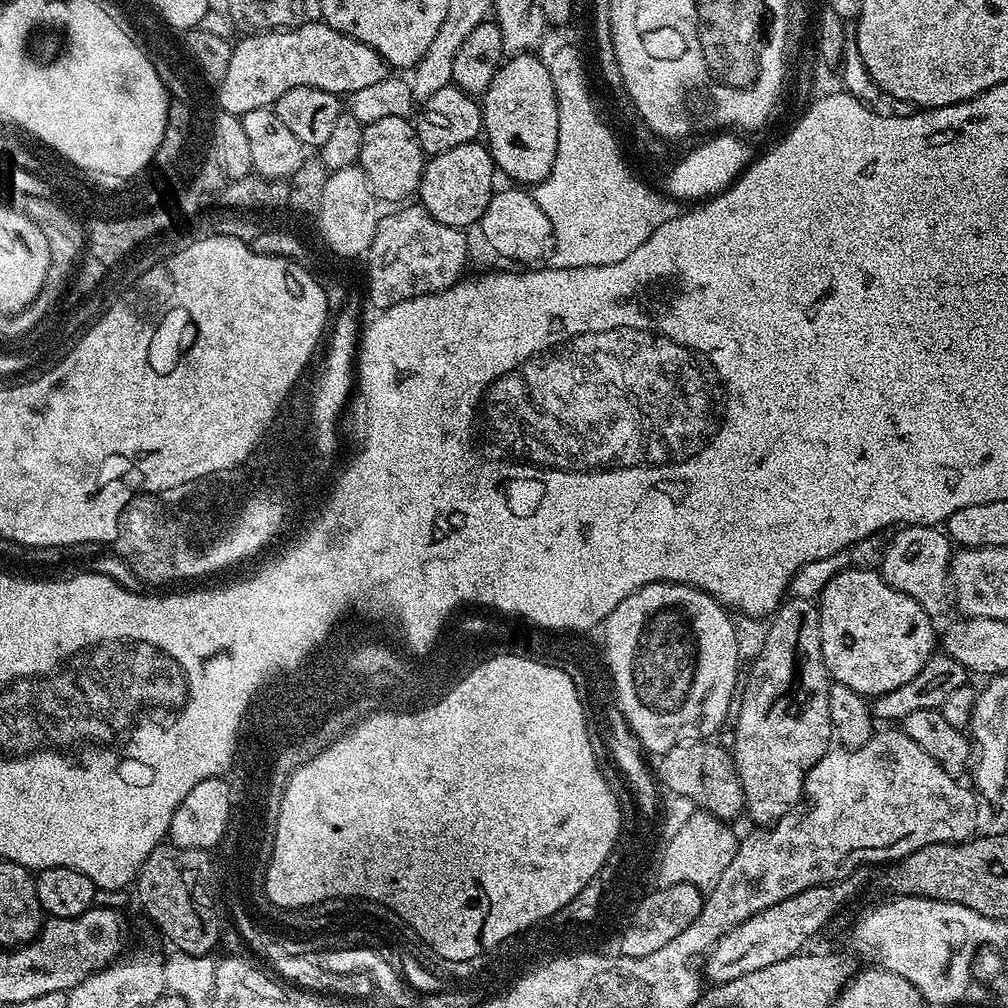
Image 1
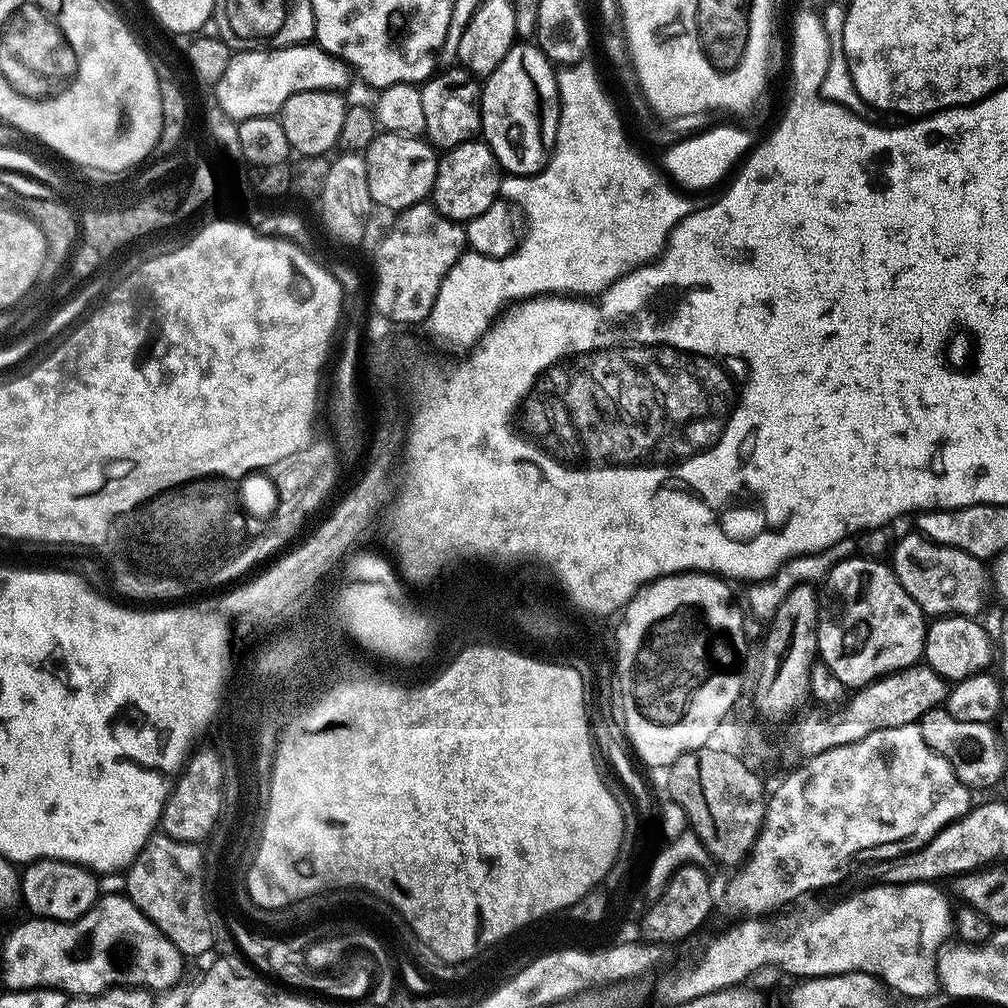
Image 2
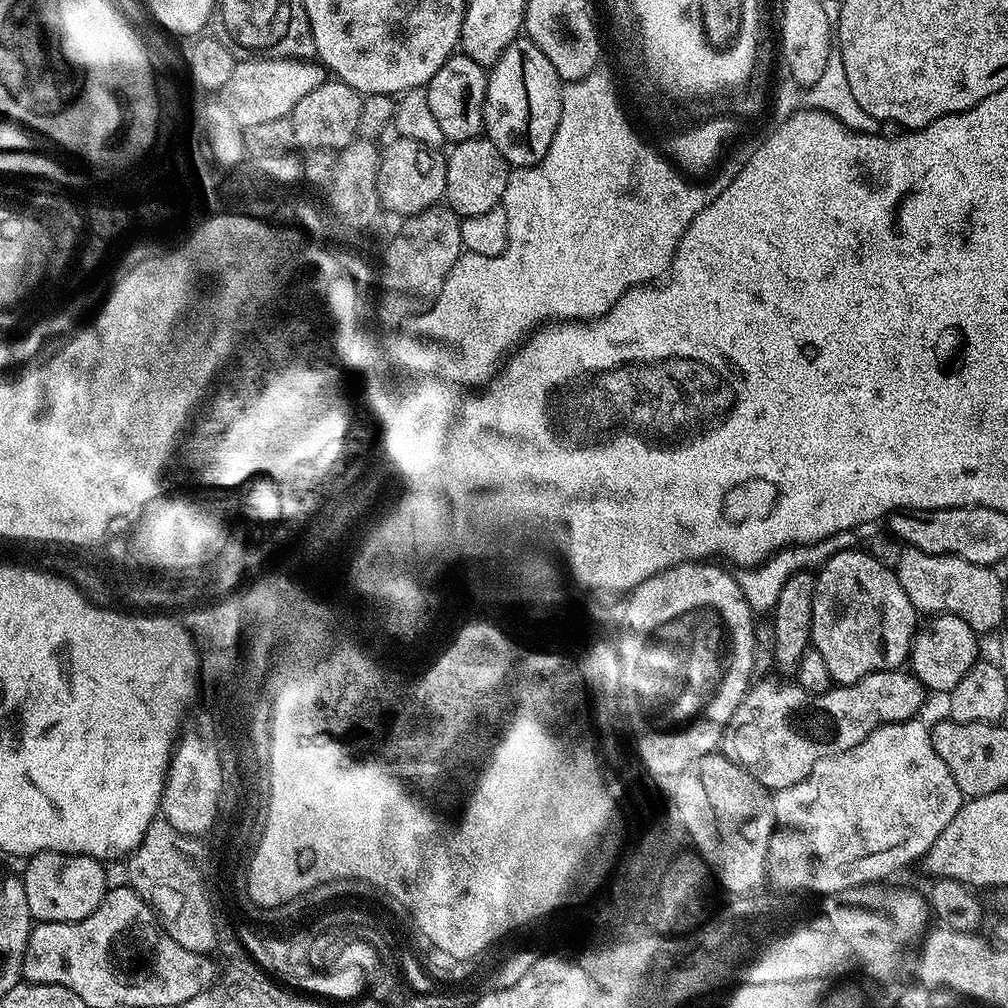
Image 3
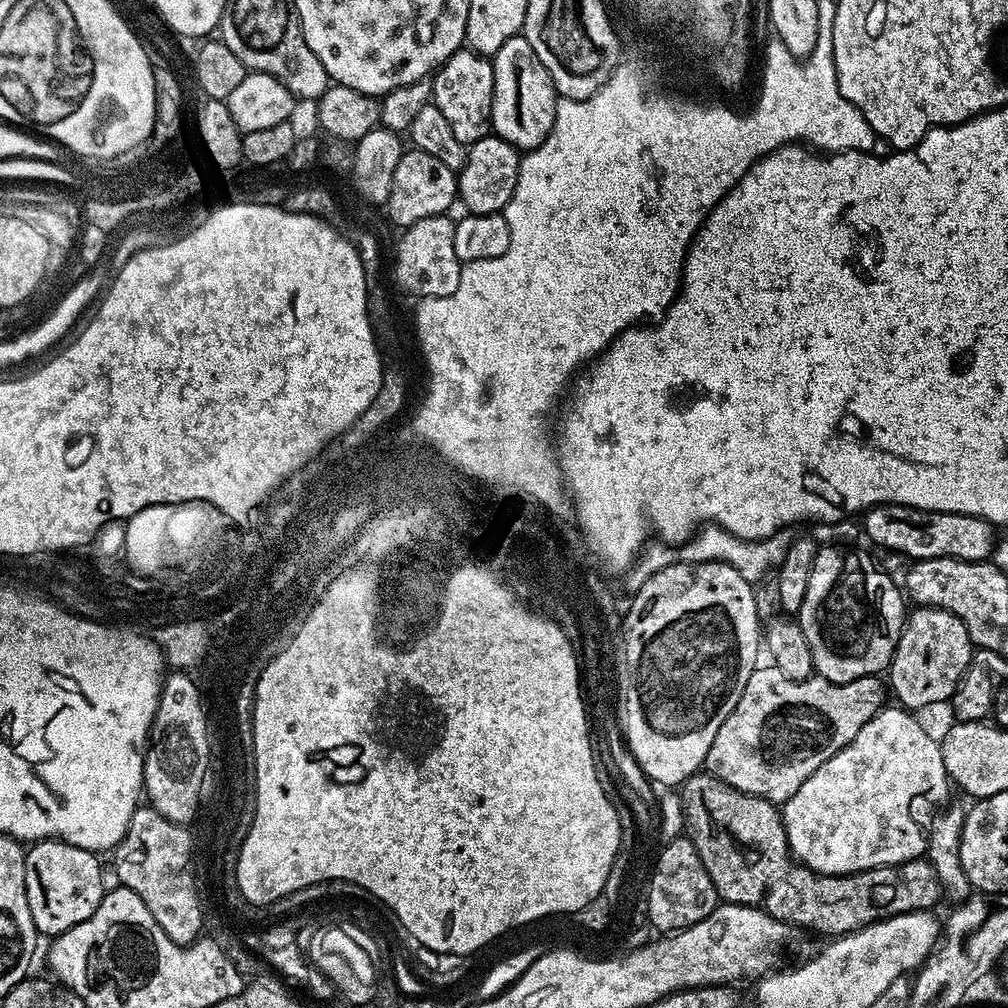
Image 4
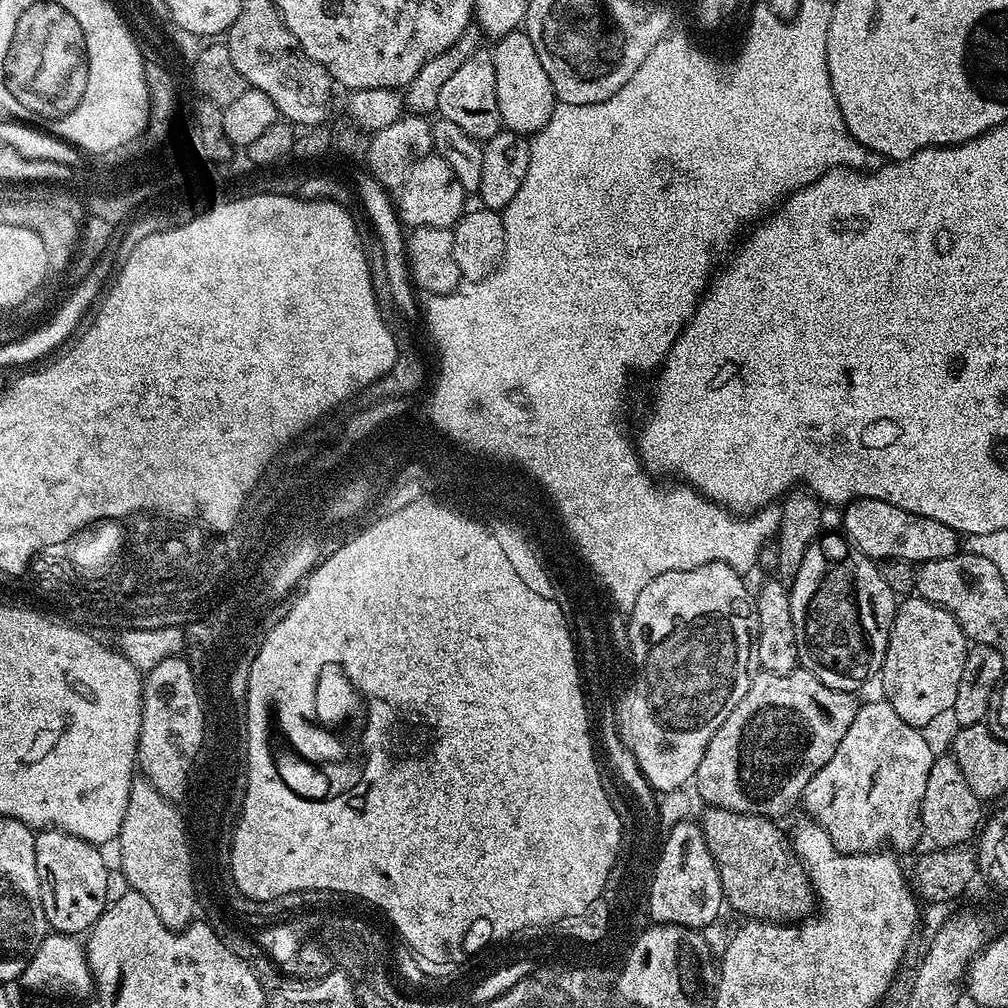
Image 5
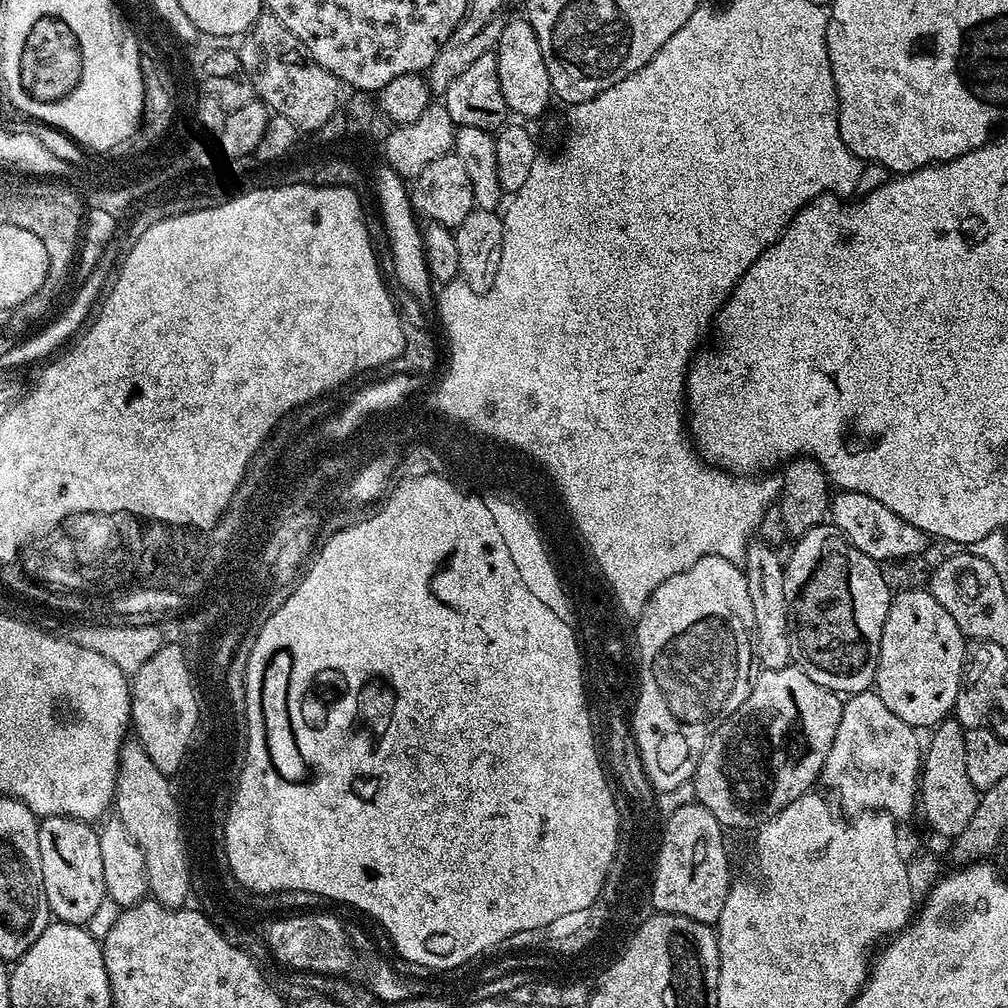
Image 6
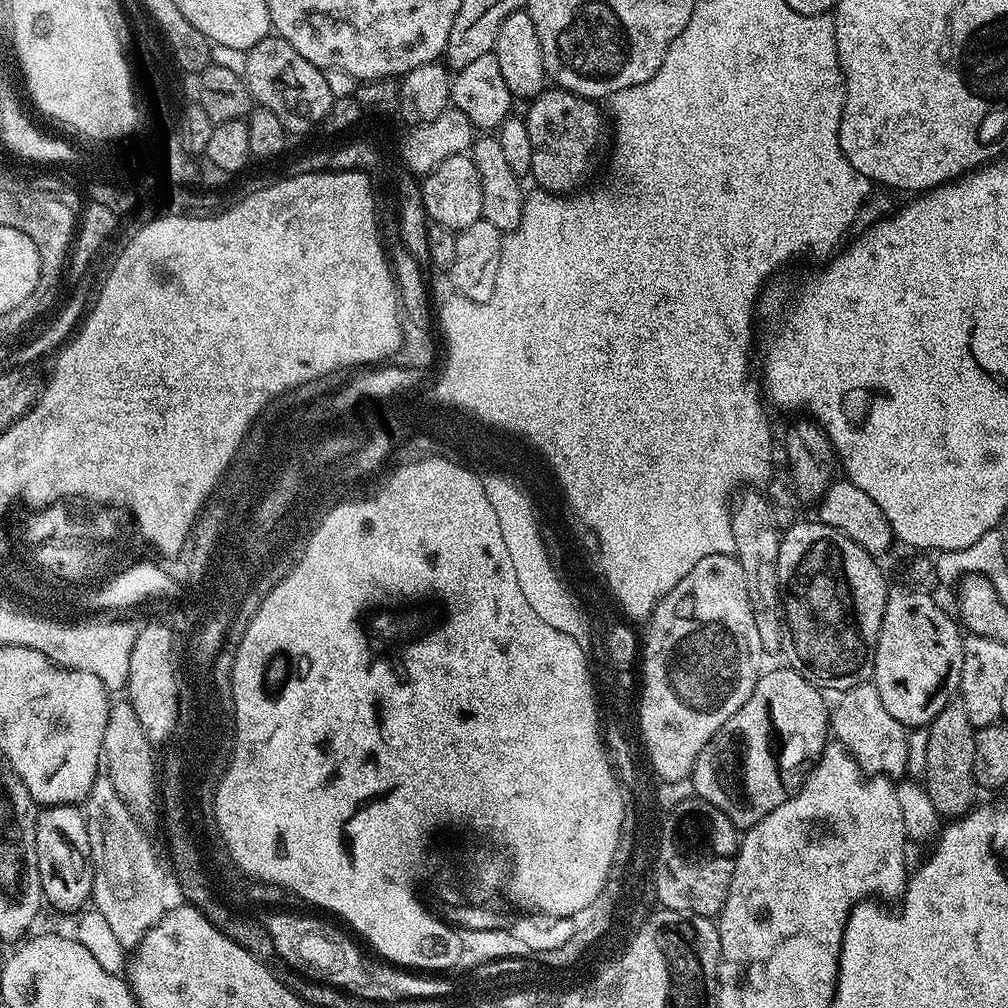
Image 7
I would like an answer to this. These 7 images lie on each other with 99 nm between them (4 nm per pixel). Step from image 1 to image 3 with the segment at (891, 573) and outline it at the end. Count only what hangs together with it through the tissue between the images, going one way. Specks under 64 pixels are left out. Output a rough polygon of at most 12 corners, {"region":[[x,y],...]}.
{"region":[[905,547],[894,571],[917,613],[977,634],[1004,620],[995,567]]}

